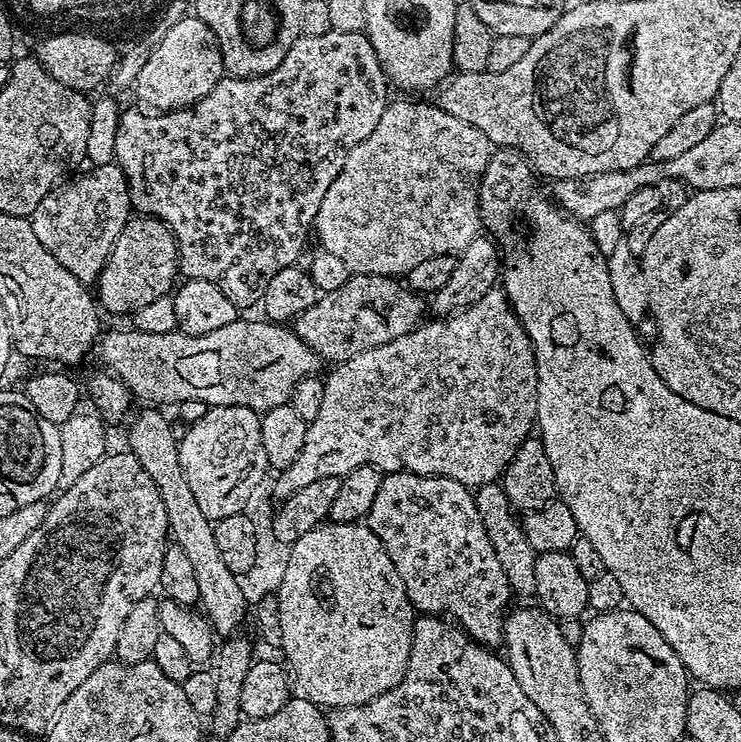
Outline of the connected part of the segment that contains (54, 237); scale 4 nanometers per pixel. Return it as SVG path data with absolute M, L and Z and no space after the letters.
M113 162L93 167L90 171L53 188L30 217L34 234L42 246L85 284L95 283L99 279L114 242L120 239L132 216L128 183L121 168Z

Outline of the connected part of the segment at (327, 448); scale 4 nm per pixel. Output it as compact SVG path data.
M500 286L491 288L468 308L462 308L443 318L434 318L434 321L428 323L421 323L410 334L402 334L402 338L394 338L394 342L386 342L386 346L374 346L333 367L336 369L324 380L322 410L318 410L318 418L314 418L314 422L308 426L306 446L302 446L302 454L298 454L294 466L290 466L275 477L276 492L280 498L293 496L298 490L302 490L302 486L310 486L310 482L318 482L318 478L331 476L343 478L350 470L367 464L380 469L384 474L413 472L419 476L454 478L454 482L462 482L473 490L481 488L484 484L495 484L503 477L506 466L510 466L510 458L514 458L514 454L518 454L518 446L522 446L522 442L533 435L536 424L540 364L538 359L536 360L536 348L532 345L533 337L525 330L524 323L516 316L508 295Z

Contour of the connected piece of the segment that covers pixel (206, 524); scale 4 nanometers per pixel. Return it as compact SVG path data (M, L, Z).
M148 406L148 409L137 418L132 424L132 429L128 432L127 447L142 462L142 466L159 490L160 497L166 506L166 514L171 531L174 533L175 543L182 550L186 550L186 555L190 557L190 562L194 562L194 575L198 581L198 601L203 615L209 625L217 633L221 632L221 637L228 638L240 628L240 623L244 620L244 615L249 615L250 600L244 597L244 588L241 577L235 576L222 558L222 553L218 551L218 542L214 538L214 524L202 514L198 502L194 502L194 494L190 491L190 482L186 482L186 474L180 465L180 446L177 433L172 433L172 424L160 412L156 406Z

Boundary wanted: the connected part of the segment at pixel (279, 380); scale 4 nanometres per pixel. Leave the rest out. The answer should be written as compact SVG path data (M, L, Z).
M237 318L224 326L222 330L214 330L214 334L187 336L179 330L166 334L150 334L149 332L108 332L105 331L98 341L98 352L104 359L103 367L113 376L119 376L124 385L137 396L145 396L148 402L157 405L172 404L178 406L182 402L190 402L190 398L198 398L198 402L206 402L209 406L246 406L261 414L269 412L289 403L292 392L304 380L319 373L322 361L316 351L291 327L280 322L269 322L267 319L244 320Z

